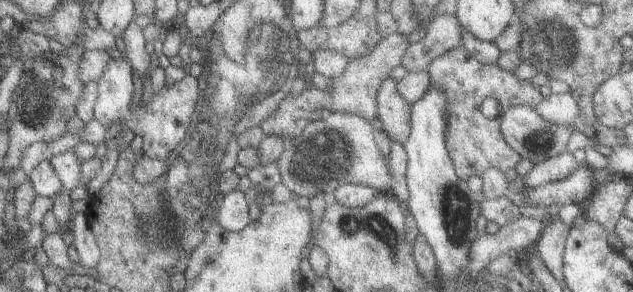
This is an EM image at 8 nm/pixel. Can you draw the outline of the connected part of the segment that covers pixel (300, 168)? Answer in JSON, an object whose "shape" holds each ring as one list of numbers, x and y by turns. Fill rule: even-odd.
{"shape":[[325,112,320,119,310,121,298,137,286,142,286,148,276,159,280,183,297,197,313,197,320,191,333,192,340,184,361,184,379,193,390,193,392,177,387,158,380,154,372,138,371,123,349,112]]}

